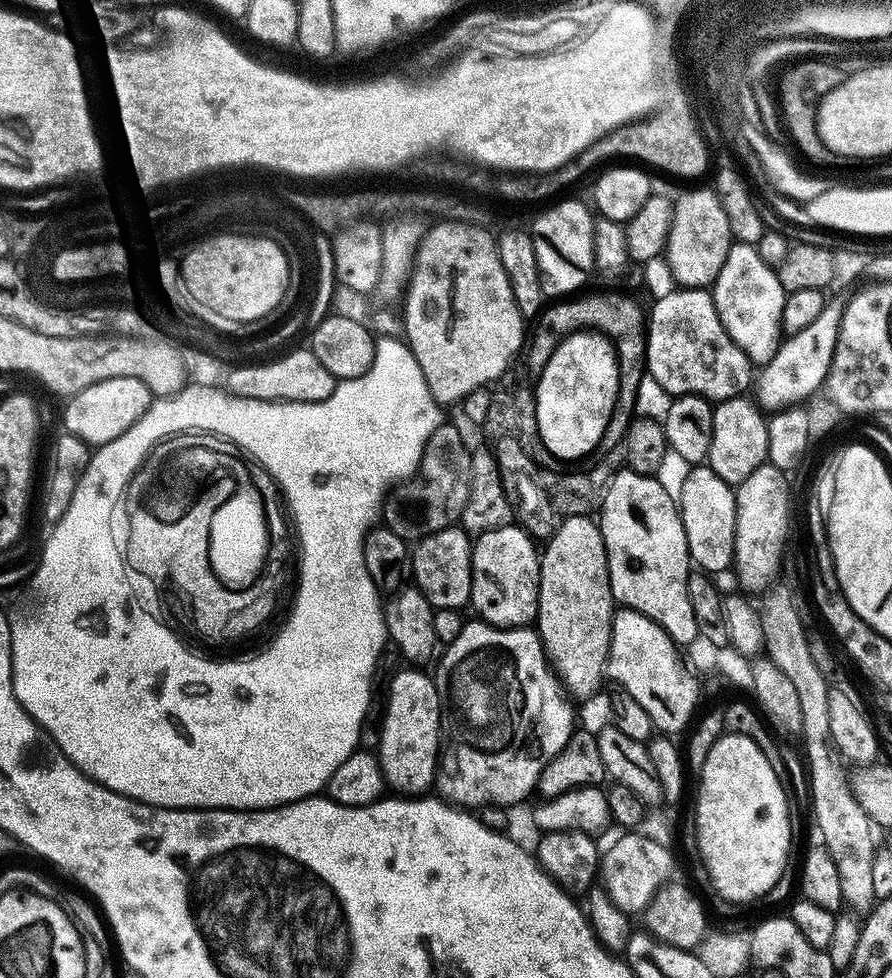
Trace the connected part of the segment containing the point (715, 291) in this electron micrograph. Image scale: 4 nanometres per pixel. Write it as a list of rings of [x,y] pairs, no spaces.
[[[733,243],[710,291],[718,310],[718,318],[732,341],[748,355],[753,365],[768,364],[782,343],[780,318],[786,293],[776,276],[776,268],[762,262],[759,251],[753,245]]]

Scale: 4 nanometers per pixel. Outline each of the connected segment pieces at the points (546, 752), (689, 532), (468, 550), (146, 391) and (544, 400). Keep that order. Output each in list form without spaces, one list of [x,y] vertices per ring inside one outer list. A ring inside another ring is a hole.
[[[472,618],[465,623],[462,634],[458,634],[443,652],[439,657],[438,684],[446,713],[446,743],[434,781],[435,787],[440,787],[439,795],[468,810],[479,809],[484,804],[511,806],[526,799],[539,785],[546,762],[566,746],[578,724],[577,709],[574,704],[572,708],[573,701],[566,695],[566,689],[550,663],[539,631],[532,626],[497,628]]]
[[[692,466],[687,469],[678,492],[678,507],[682,526],[686,530],[688,555],[697,569],[708,574],[717,574],[733,567],[736,559],[736,494],[714,470],[707,466]]]
[[[453,526],[446,530],[438,530],[434,534],[424,536],[421,540],[415,541],[414,547],[410,552],[410,576],[414,579],[415,587],[419,588],[420,593],[430,602],[433,609],[454,608],[464,610],[469,607],[472,598],[472,545],[463,527]]]
[[[110,378],[77,392],[64,408],[67,435],[77,436],[89,446],[99,446],[118,438],[152,405],[152,391],[138,378]]]
[[[580,331],[564,338],[554,350],[550,362],[539,369],[540,381],[535,381],[535,397],[537,424],[540,438],[552,458],[557,460],[580,460],[600,447],[600,439],[607,423],[610,422],[611,411],[614,410],[618,394],[618,368],[616,350],[613,341],[596,331]]]

